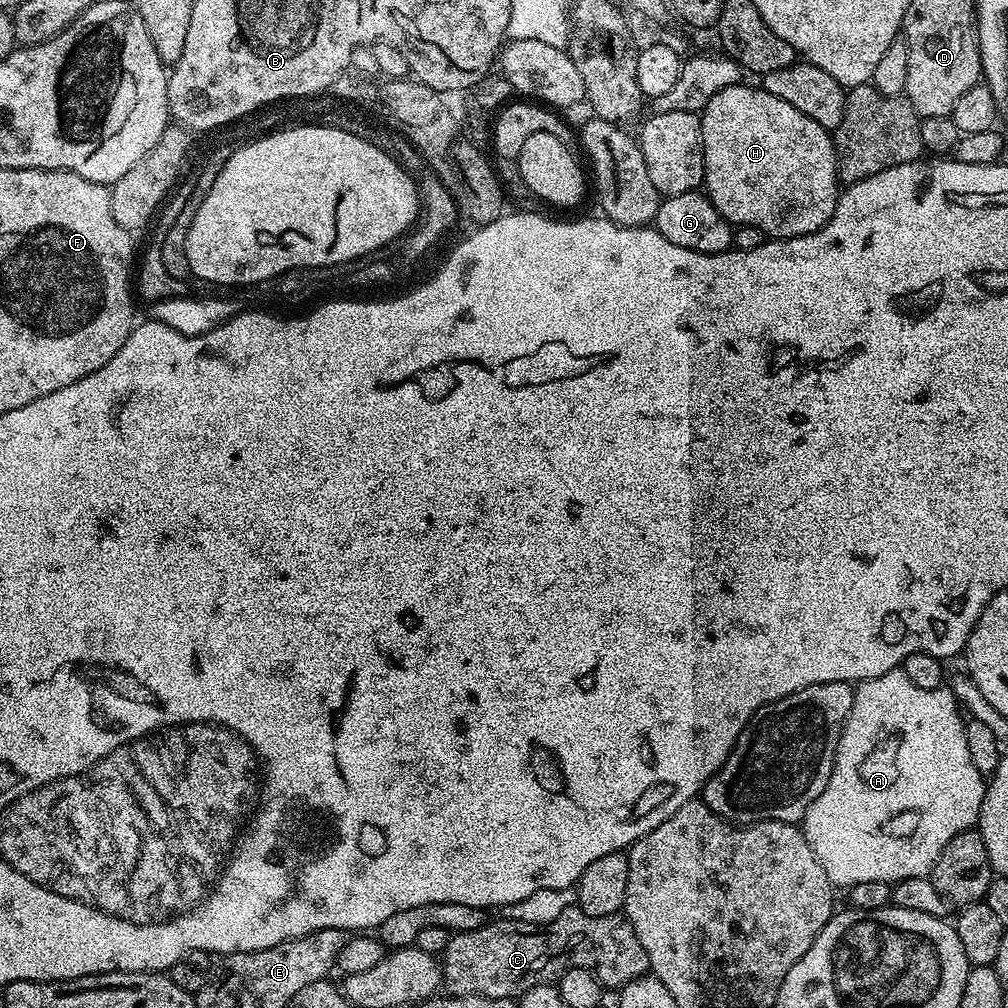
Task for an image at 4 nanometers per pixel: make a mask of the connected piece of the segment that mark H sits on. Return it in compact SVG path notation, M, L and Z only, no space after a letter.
M747 82L732 84L726 90L718 90L700 116L702 126L702 142L704 143L704 183L709 202L721 212L728 223L733 226L754 226L764 232L765 237L789 240L795 236L808 236L812 232L819 232L822 226L826 226L836 213L836 201L842 191L838 183L838 169L836 167L836 146L829 129L818 126L814 118L806 118L802 110L794 110L790 102L782 102L782 98L774 98L763 86L751 88Z

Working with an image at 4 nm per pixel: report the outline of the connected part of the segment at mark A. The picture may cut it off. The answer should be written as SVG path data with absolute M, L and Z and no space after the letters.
M903 670L887 672L878 678L861 680L855 685L852 693L852 709L844 720L844 729L836 747L836 757L832 763L832 773L826 782L826 790L822 790L822 794L818 794L814 802L810 802L802 821L806 842L810 842L810 850L814 850L814 858L822 862L822 870L826 870L826 878L830 878L834 886L840 884L851 886L879 880L895 882L911 876L928 876L932 867L938 862L944 847L960 832L971 829L979 821L986 780L970 760L970 749L966 746L964 733L965 723L962 709L956 703L956 695L953 694L951 687L941 686L934 690L922 690L922 686L914 686L914 682L906 678Z

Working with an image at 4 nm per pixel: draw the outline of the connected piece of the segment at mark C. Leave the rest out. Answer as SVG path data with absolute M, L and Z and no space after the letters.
M577 906L575 908L567 908L562 910L562 914L558 914L558 918L554 918L554 922L549 924L527 924L526 922L514 922L513 920L505 920L497 918L493 922L485 922L478 930L470 930L469 932L457 932L449 939L446 950L442 953L442 984L445 989L453 996L485 996L486 998L494 998L495 1000L516 1000L529 992L534 986L546 984L555 981L566 970L571 968L588 968L595 976L600 979L601 984L608 990L619 990L632 980L645 975L649 971L648 959L646 958L646 950L642 950L642 942L638 942L638 934L634 934L634 930L628 924L627 919L623 915L615 916L587 916L583 910Z

